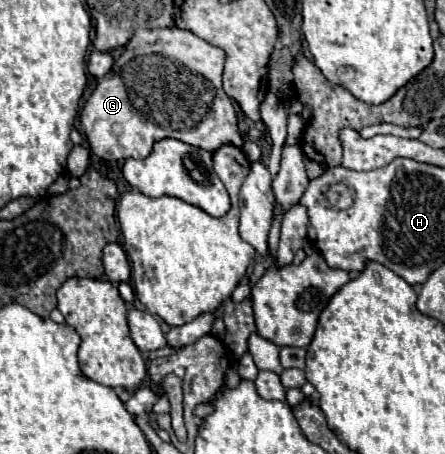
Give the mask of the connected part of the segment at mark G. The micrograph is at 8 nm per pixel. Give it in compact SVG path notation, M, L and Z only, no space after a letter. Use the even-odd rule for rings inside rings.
M175 26L137 30L117 62L81 110L81 126L93 154L103 160L147 158L153 144L163 138L175 138L209 152L225 144L243 148L235 108L221 86L225 64L221 48ZM123 62L129 70L129 86L121 74Z

